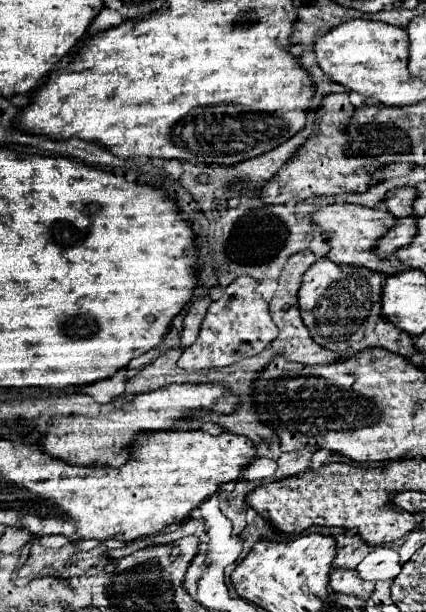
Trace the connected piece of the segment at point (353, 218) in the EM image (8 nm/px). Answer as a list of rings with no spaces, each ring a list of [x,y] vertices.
[[[333,203],[333,205],[325,205],[325,207],[317,207],[317,211],[311,213],[313,225],[317,227],[317,231],[321,235],[325,235],[325,239],[331,243],[331,251],[325,255],[327,259],[331,259],[333,263],[341,263],[341,265],[359,265],[359,267],[367,267],[371,271],[381,271],[381,273],[397,273],[397,269],[391,265],[389,259],[379,259],[371,253],[371,249],[375,247],[375,241],[379,237],[383,237],[389,227],[393,227],[395,217],[385,211],[385,209],[371,209],[371,207],[363,207],[363,205],[353,205],[353,203]]]

